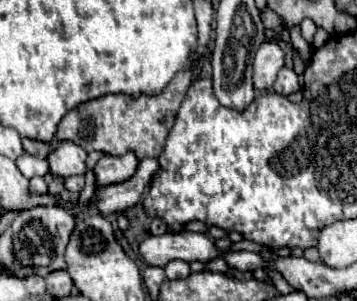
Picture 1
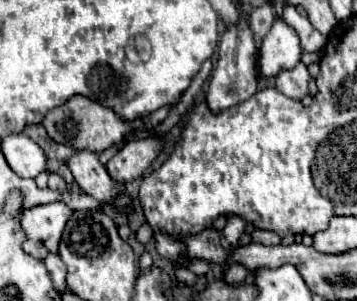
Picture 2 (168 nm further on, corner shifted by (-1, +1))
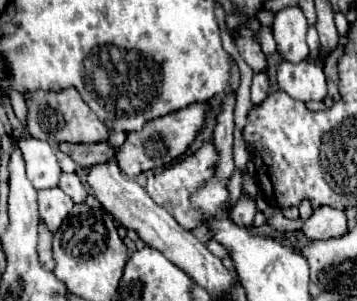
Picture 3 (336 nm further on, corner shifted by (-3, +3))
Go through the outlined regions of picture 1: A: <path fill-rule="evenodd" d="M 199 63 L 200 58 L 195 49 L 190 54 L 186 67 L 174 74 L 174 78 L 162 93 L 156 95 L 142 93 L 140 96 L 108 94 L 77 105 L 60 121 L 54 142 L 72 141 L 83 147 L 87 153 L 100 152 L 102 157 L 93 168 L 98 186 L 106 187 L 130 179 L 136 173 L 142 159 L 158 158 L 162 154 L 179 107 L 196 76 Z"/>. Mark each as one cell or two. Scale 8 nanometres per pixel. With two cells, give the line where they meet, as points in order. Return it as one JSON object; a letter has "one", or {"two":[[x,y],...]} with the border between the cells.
{"A":{"two":[[102,154],[109,153],[119,156],[130,151],[139,161]]}}

